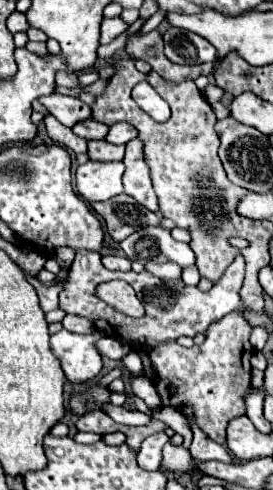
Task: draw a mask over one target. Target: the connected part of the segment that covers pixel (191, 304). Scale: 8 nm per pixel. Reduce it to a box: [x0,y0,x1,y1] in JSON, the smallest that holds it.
[59,250,245,346]

